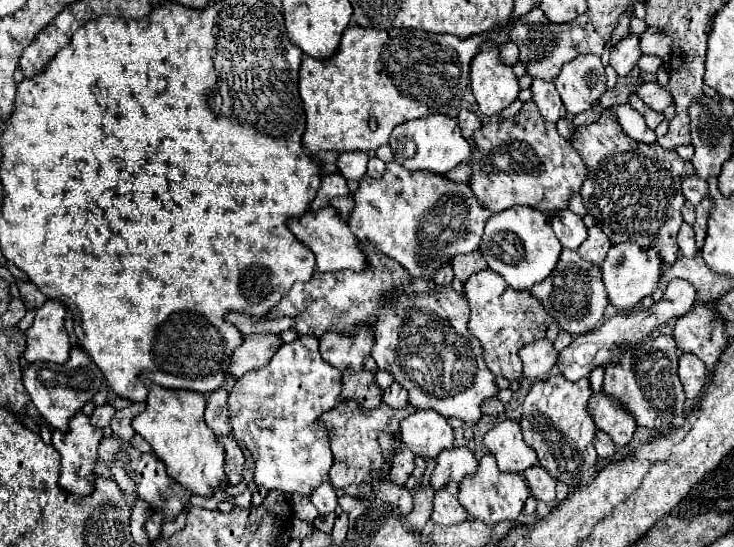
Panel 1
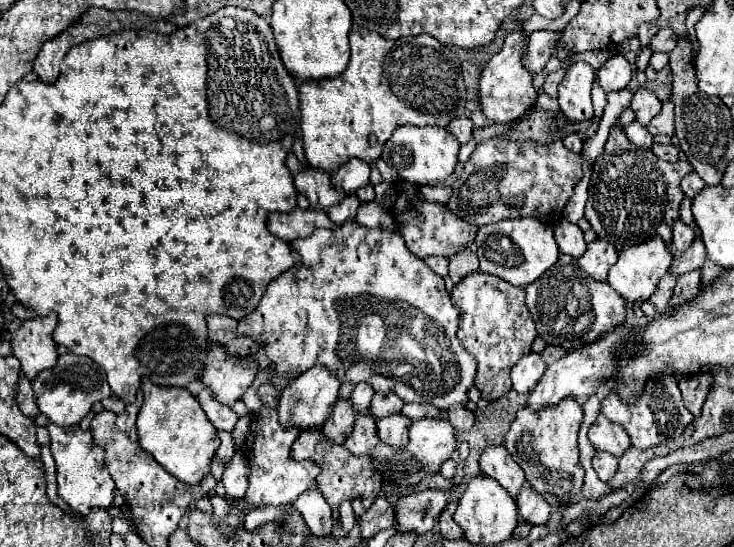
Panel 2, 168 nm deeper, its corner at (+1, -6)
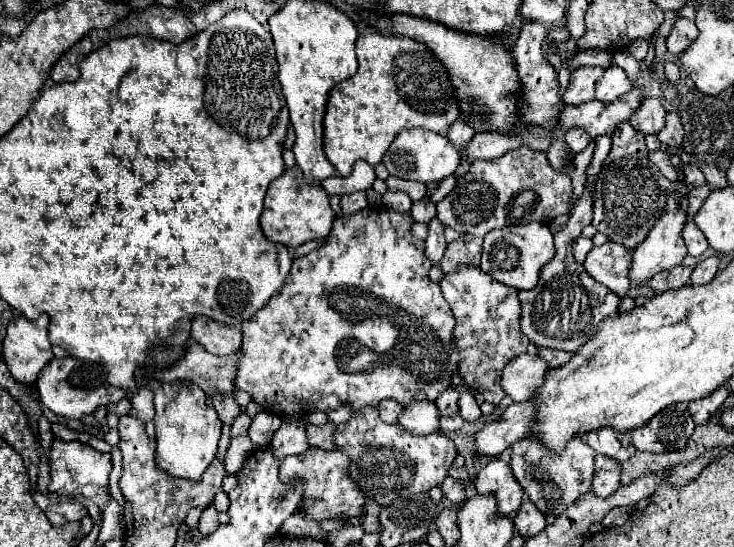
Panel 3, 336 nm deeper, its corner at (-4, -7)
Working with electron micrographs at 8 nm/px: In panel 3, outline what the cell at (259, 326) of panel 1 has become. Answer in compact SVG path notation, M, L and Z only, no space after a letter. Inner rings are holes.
M195 317L191 325L191 337L201 343L209 353L227 357L239 351L242 344L242 333L239 327L223 325L213 319Z

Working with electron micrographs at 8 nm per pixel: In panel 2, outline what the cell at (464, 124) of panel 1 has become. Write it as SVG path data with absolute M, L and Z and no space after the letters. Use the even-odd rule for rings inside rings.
M456 118L448 124L448 132L460 142L466 144L472 138L472 120L468 118Z

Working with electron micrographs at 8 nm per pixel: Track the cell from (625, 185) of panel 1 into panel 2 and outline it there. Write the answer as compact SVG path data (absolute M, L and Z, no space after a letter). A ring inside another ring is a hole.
M612 126L606 148L592 170L584 216L594 232L618 250L640 244L654 234L660 234L670 244L672 224L678 220L678 204L684 198L680 180L688 172L692 172L690 162L664 162L650 148L634 146L620 126Z

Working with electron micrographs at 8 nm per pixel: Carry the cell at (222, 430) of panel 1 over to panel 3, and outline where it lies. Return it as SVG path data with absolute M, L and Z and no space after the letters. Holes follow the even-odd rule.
M225 397L225 401L211 401L211 405L215 407L219 419L225 425L233 425L233 421L237 419L237 415L241 415L241 409L239 409L239 405L235 403L233 397Z

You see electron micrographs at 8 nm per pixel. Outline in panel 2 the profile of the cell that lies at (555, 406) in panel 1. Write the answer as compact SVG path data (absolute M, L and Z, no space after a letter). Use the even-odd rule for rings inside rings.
M574 398L562 400L558 406L544 408L540 412L530 412L520 408L516 420L512 422L508 434L504 436L504 446L514 456L514 460L524 470L526 482L534 488L550 506L564 506L572 502L584 478L584 468L578 460L578 428L582 422L582 408Z

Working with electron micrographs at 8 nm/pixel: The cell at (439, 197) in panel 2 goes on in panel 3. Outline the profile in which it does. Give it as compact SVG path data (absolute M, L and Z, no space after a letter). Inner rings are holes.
M423 197L419 201L413 201L413 205L411 205L411 217L415 221L429 223L435 217L435 203L429 197Z

